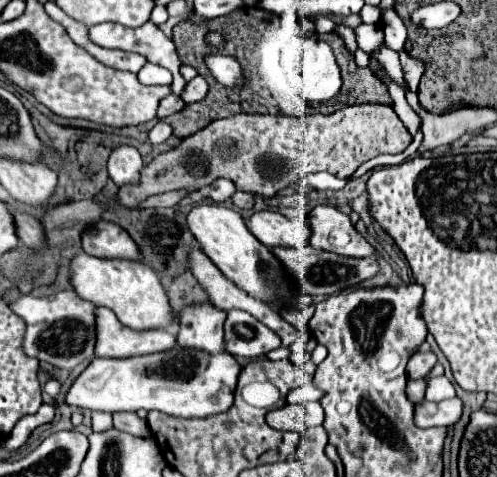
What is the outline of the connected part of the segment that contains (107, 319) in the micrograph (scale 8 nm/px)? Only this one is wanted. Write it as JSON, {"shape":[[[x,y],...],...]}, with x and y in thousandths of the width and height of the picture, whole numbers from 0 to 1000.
{"shape":[[[215,644],[191,648],[195,748],[268,748],[336,736],[352,723],[352,706],[332,690],[268,694],[243,681]]]}

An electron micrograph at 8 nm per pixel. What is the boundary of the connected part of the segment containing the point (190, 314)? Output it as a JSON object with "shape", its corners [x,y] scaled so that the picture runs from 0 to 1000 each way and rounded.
{"shape":[[[421,631],[376,639],[360,656],[360,702],[364,727],[408,732],[416,740],[441,740],[449,732],[449,677],[453,652],[437,648]]]}

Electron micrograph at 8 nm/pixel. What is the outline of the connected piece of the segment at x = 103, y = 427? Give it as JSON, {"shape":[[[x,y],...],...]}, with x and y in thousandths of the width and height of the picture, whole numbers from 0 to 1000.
{"shape":[[[187,866],[183,870],[187,904],[219,904],[223,899],[223,870],[215,866]]]}

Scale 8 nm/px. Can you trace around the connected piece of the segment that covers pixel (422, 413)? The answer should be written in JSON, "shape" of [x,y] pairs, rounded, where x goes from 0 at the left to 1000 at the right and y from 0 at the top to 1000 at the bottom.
{"shape":[[[920,832],[883,845],[843,841],[835,845],[835,891],[843,895],[907,895],[924,883],[932,849]]]}

